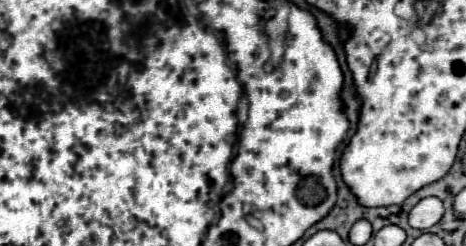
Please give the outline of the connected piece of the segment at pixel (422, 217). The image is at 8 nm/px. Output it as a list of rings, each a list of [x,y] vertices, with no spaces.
[[[425,197],[421,199],[409,213],[409,225],[415,229],[429,229],[435,223],[441,221],[445,209],[441,199],[437,197]]]

